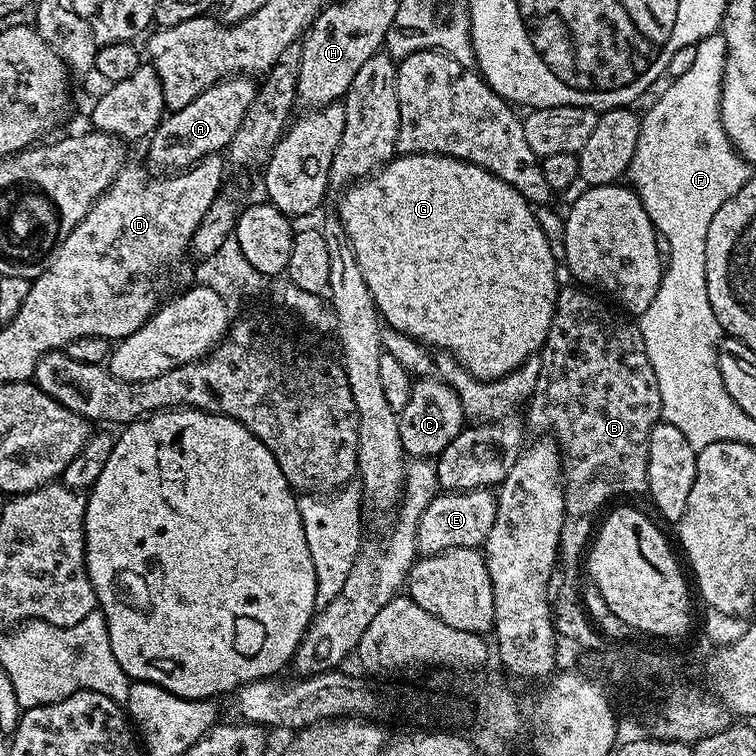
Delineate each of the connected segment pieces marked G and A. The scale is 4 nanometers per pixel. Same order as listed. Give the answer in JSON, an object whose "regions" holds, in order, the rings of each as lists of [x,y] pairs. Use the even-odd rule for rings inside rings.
{"regions":[[[[414,154],[413,156],[397,155],[388,161],[375,174],[351,185],[343,193],[340,200],[339,223],[342,225],[343,235],[346,237],[347,247],[358,258],[358,266],[362,270],[362,278],[366,286],[370,286],[370,294],[380,311],[383,323],[407,336],[413,336],[437,350],[443,350],[456,357],[470,374],[480,380],[497,380],[499,376],[510,374],[520,364],[527,362],[530,357],[537,355],[543,348],[550,322],[554,318],[556,305],[556,261],[550,252],[547,238],[543,234],[542,226],[536,220],[533,205],[528,203],[514,186],[502,182],[494,174],[490,174],[482,166],[474,166],[465,160],[450,158],[449,156],[435,156],[434,154]]],[[[243,74],[229,76],[210,86],[210,90],[198,94],[190,106],[168,112],[147,141],[147,167],[157,168],[160,174],[175,174],[185,172],[208,156],[223,153],[234,134],[238,134],[238,126],[242,126],[242,118],[246,118],[246,110],[250,110],[250,102],[254,102],[257,87],[255,79]]]]}

